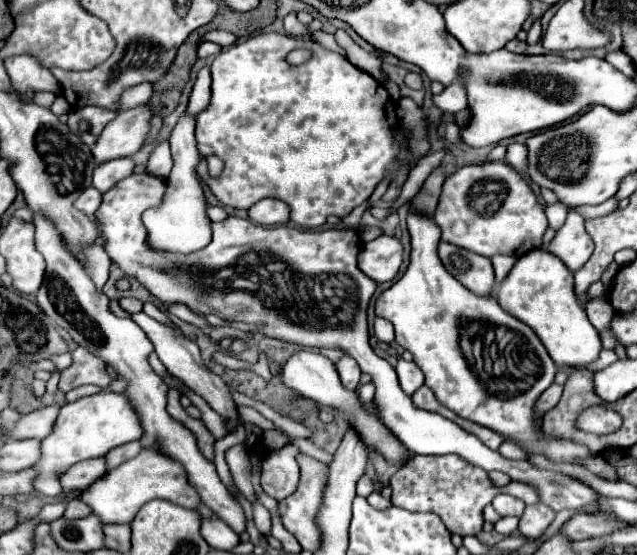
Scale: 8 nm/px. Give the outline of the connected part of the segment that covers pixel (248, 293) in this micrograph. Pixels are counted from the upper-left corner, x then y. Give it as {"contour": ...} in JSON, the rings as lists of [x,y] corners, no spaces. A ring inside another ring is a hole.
{"contour":[[[132,173],[130,177],[122,179],[116,183],[108,193],[102,195],[102,205],[98,207],[98,223],[102,223],[102,231],[106,231],[106,253],[118,267],[134,277],[138,283],[142,283],[154,297],[158,297],[162,303],[186,303],[194,313],[208,315],[216,313],[224,321],[238,321],[238,323],[248,323],[248,325],[258,325],[258,333],[266,337],[274,337],[280,341],[296,343],[302,347],[318,347],[318,349],[342,349],[350,357],[354,357],[362,369],[362,373],[368,373],[372,377],[372,383],[376,385],[376,395],[374,395],[374,407],[378,413],[378,419],[406,445],[406,449],[414,455],[458,455],[470,465],[482,467],[484,471],[502,471],[510,475],[512,481],[520,483],[530,483],[540,501],[548,505],[554,511],[570,509],[570,511],[590,511],[592,515],[600,515],[604,519],[618,519],[614,513],[606,509],[598,509],[598,503],[602,495],[594,491],[592,487],[584,485],[582,481],[542,469],[534,465],[530,459],[522,461],[512,461],[502,457],[498,451],[490,451],[486,445],[482,445],[474,435],[452,423],[450,419],[418,409],[410,395],[406,395],[398,383],[398,375],[394,367],[378,357],[374,349],[368,343],[368,321],[366,321],[366,309],[370,303],[370,297],[376,291],[376,283],[366,277],[358,265],[356,265],[356,255],[360,251],[360,237],[352,229],[326,229],[326,231],[304,231],[296,227],[262,227],[256,225],[248,219],[240,217],[228,217],[222,223],[212,223],[212,241],[192,253],[192,255],[166,255],[166,253],[156,253],[146,247],[146,227],[142,225],[142,211],[146,207],[154,207],[162,201],[162,195],[166,191],[166,183],[160,177],[154,177],[150,173]]]}

